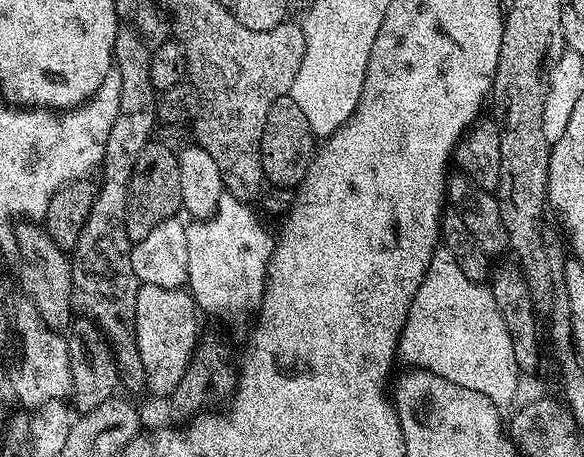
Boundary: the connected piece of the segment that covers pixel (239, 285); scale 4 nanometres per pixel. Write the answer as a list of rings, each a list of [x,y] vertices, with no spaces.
[[[225,194],[209,219],[192,223],[187,228],[189,266],[186,287],[200,309],[219,320],[243,320],[250,312],[251,315],[258,313],[259,305],[263,302],[273,240],[267,237],[266,230],[255,221],[254,214],[247,208],[250,207],[244,201]]]

